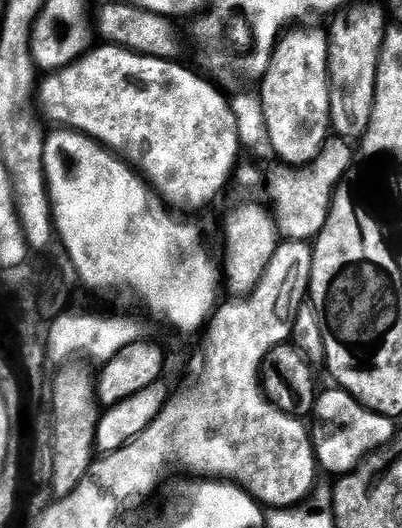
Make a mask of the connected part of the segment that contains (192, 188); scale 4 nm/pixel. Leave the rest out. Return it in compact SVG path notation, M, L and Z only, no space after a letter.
M101 44L98 47L98 50L96 48L90 49L83 57L72 62L70 66L64 66L62 70L52 71L46 77L49 79L46 82L44 79L40 83L39 102L41 98L42 112L54 122L54 127L68 128L74 132L80 132L112 150L114 154L120 156L130 166L140 171L147 179L148 185L156 193L158 190L162 194L158 195L172 207L205 206L208 202L215 201L220 196L221 189L224 188L229 178L231 180L231 177L234 175L235 169L239 164L239 161L237 162L237 153L241 150L241 138L237 135L237 118L233 115L233 110L229 107L228 100L224 98L226 95L216 85L213 85L213 87L209 83L204 82L193 71L187 70L169 58L155 58L152 54L137 54L134 50L124 50L118 46L110 46L108 44Z

